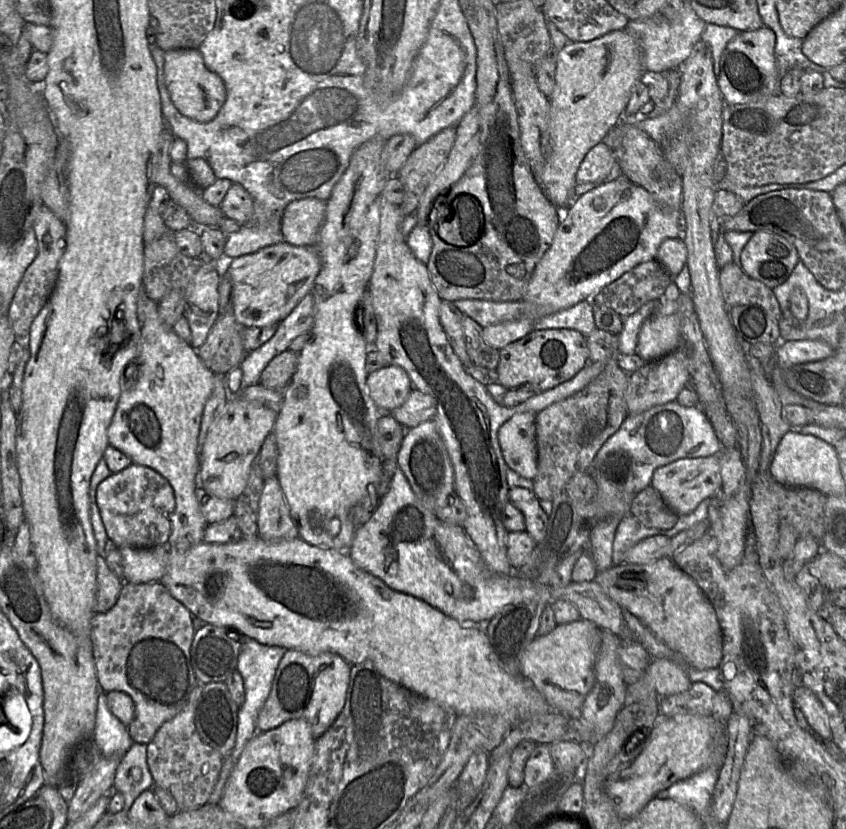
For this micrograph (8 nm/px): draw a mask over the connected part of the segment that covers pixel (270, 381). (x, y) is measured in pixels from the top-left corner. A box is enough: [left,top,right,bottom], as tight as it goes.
[259,350,298,389]

